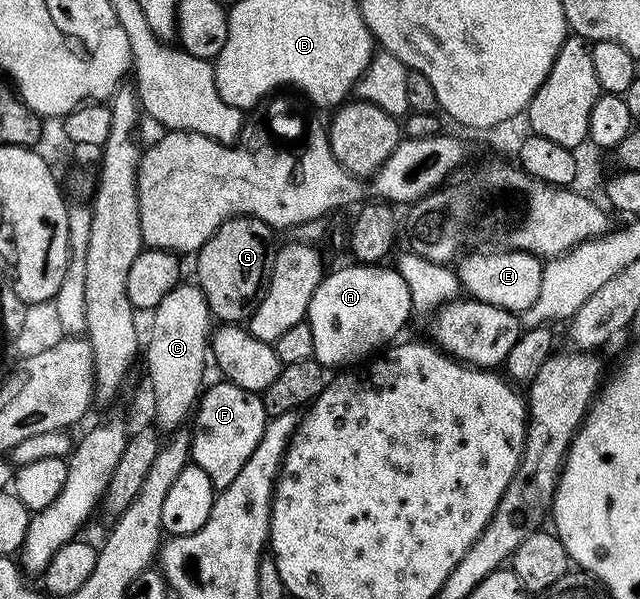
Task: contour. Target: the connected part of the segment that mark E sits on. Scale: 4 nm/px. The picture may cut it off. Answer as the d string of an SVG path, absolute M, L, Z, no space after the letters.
M489 249L484 253L466 254L456 264L455 272L466 296L514 313L524 313L539 298L539 285L543 285L542 266L538 256L526 251Z

